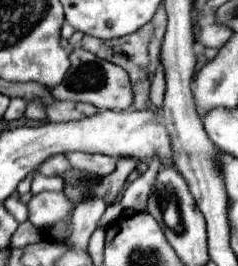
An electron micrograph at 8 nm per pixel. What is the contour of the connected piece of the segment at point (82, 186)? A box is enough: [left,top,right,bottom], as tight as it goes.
[63,158,135,208]

